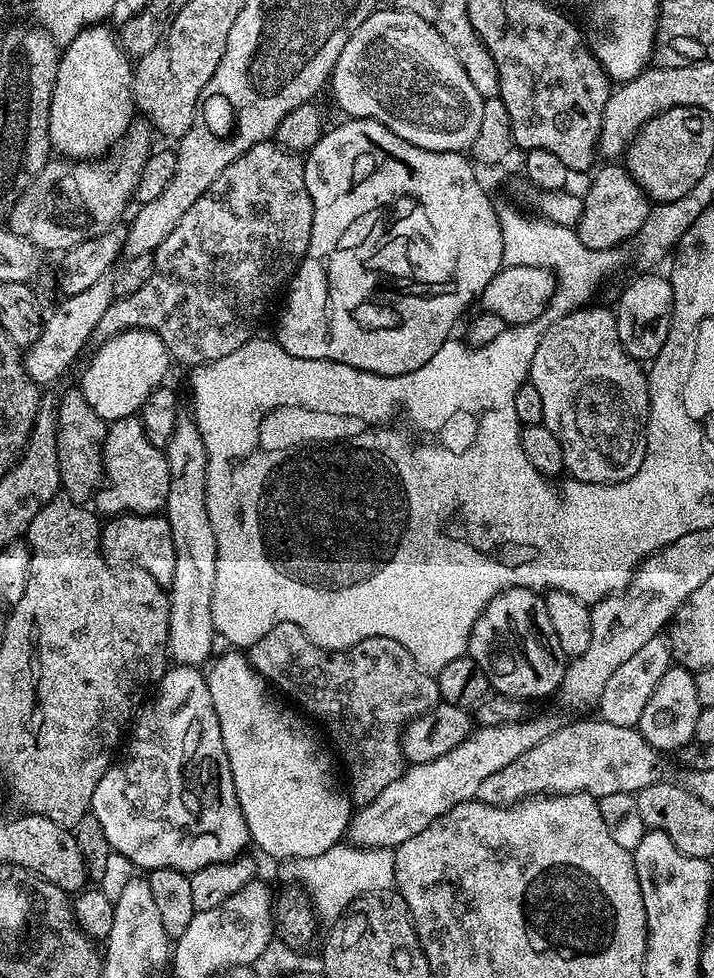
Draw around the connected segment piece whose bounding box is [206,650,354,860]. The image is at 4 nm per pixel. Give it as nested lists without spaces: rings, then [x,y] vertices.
[[[228,650],[225,656],[218,656],[216,665],[207,669],[206,679],[251,841],[276,860],[312,860],[326,855],[343,836],[345,839],[354,815],[351,798],[336,792],[340,784],[332,765],[333,753],[324,749],[323,739],[312,736],[313,725],[295,707],[287,703],[268,704],[270,685],[252,669],[243,651]]]

